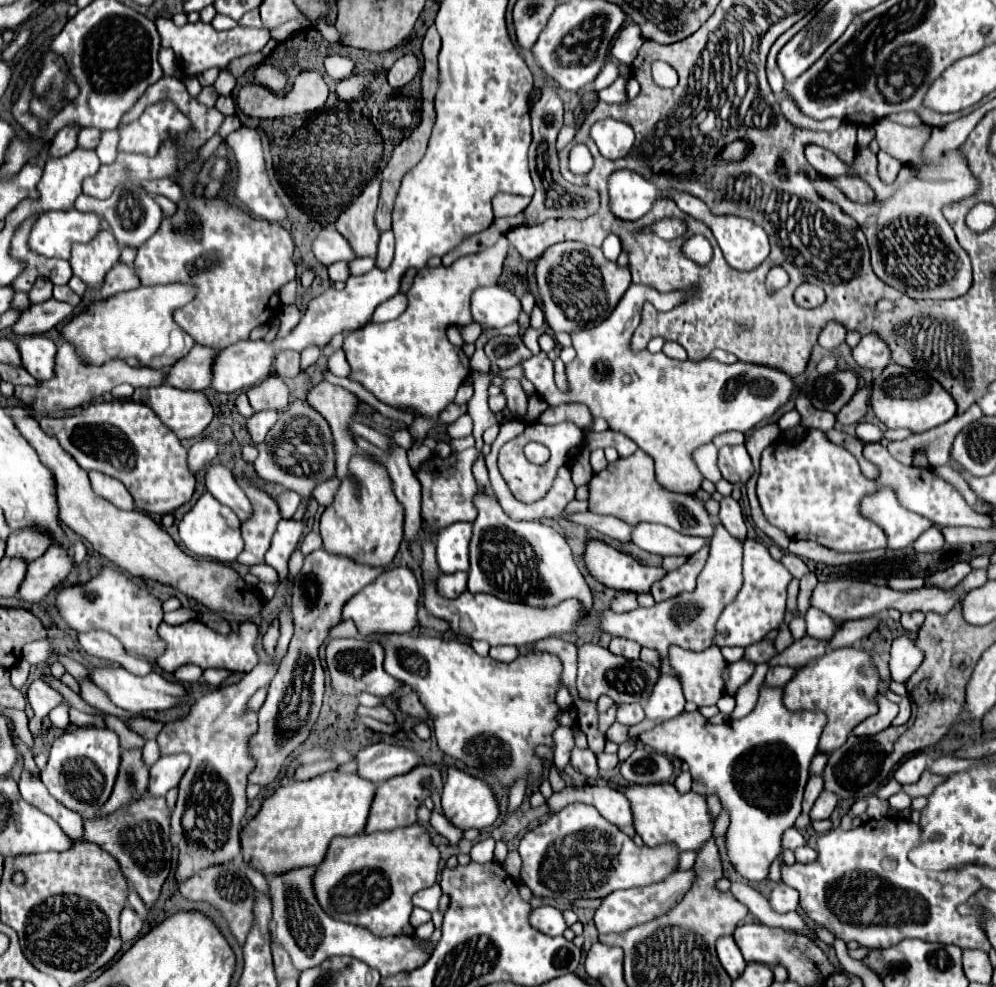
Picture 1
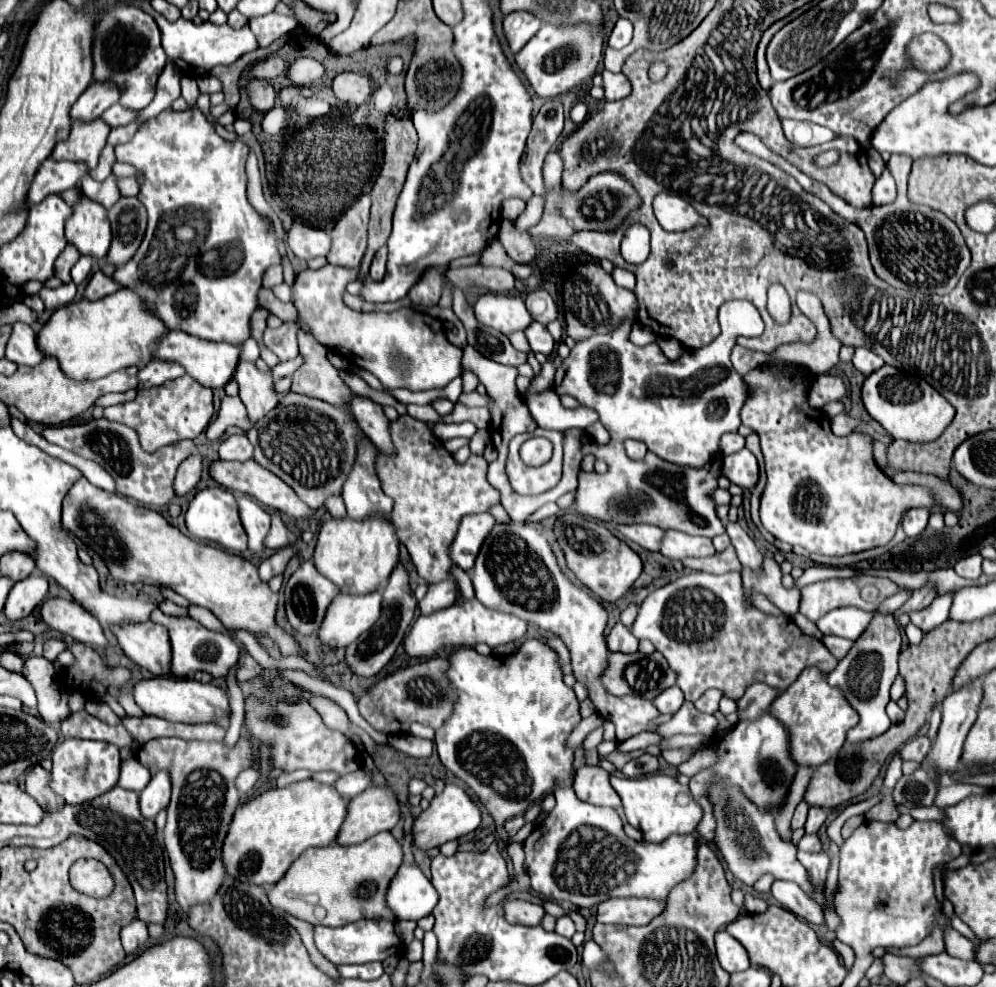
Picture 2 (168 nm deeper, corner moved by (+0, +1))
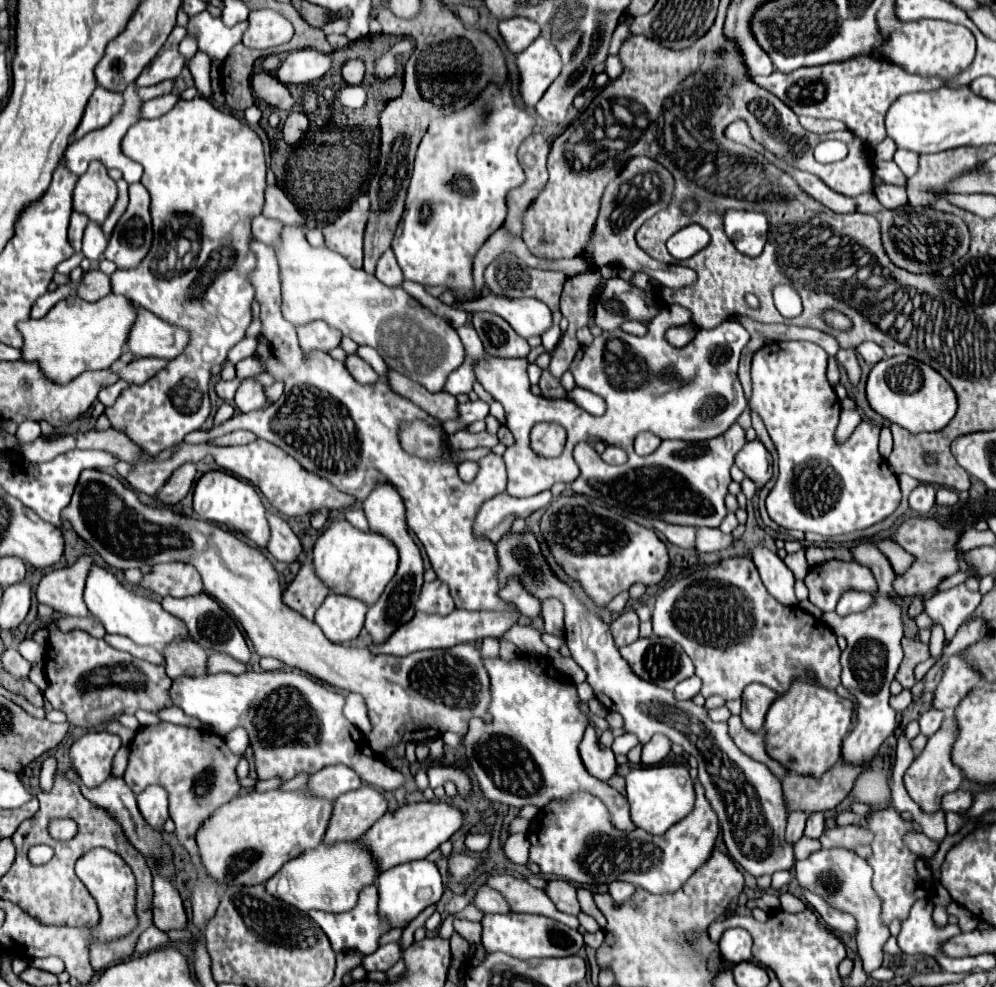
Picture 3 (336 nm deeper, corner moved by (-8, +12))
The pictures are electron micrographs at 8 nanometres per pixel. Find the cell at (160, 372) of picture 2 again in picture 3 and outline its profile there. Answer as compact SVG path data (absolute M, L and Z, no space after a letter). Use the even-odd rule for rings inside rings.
M134 358L130 364L120 366L120 368L112 368L122 380L130 382L130 384L144 384L146 380L150 380L160 368L164 368L164 364L168 364L168 360L162 358Z

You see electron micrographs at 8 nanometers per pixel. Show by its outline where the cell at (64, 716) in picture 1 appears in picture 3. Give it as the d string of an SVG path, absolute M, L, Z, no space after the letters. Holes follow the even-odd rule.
M26 638L26 640L22 640L20 642L20 646L18 646L18 650L20 650L20 654L28 660L28 662L40 662L42 660L42 656L44 656L44 648L42 646L38 646L34 640L30 640L30 638Z

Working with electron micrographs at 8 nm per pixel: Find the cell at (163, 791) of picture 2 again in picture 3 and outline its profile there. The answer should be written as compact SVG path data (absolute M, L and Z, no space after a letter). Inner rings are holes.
M160 786L146 788L144 794L138 794L138 808L152 828L162 830L168 820L168 794Z

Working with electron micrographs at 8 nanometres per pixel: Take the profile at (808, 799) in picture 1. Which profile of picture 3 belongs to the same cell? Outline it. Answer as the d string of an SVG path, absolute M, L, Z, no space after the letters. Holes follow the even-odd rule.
M792 812L788 814L788 824L786 824L786 842L796 842L800 840L802 832L804 832L804 822L806 816L802 812Z

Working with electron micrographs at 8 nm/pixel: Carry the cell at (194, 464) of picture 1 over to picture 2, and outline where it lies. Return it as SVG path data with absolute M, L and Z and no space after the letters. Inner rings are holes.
M190 455L178 467L174 479L176 495L186 495L190 489L194 489L194 485L200 481L200 475L202 475L202 455Z

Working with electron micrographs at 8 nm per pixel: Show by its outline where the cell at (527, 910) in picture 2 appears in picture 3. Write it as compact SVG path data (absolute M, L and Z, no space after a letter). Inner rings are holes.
M482 886L476 892L472 904L476 908L480 908L482 912L500 912L500 914L506 914L508 912L508 904L502 898L502 894L496 892L496 890L492 890L492 888L488 888L488 886Z

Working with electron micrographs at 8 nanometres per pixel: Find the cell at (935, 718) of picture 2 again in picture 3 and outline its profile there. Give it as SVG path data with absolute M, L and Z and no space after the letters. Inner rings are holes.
M964 584L924 598L924 612L942 624L945 638L952 640L958 626L980 604L980 592L970 592Z

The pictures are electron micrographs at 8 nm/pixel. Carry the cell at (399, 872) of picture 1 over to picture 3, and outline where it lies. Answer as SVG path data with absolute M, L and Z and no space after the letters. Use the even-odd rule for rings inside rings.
M340 842L340 844L320 844L286 862L276 876L266 882L266 892L274 898L284 900L290 906L302 908L304 912L316 908L326 912L344 912L356 906L358 894L364 886L374 884L378 876L374 858L360 846L360 842Z

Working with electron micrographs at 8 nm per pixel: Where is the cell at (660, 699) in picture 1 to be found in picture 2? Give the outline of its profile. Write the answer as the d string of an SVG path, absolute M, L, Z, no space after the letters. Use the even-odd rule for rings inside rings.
M668 687L654 699L656 709L660 713L670 713L670 715L674 715L682 707L682 703L684 703L684 695L680 687Z

